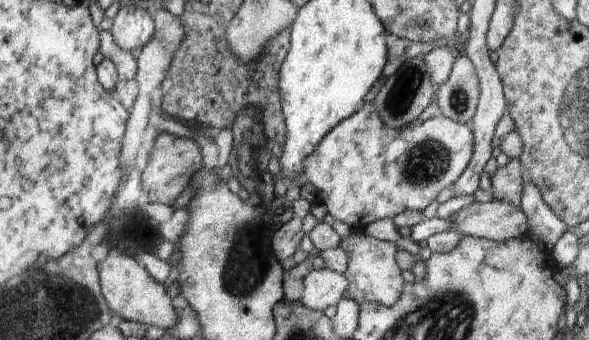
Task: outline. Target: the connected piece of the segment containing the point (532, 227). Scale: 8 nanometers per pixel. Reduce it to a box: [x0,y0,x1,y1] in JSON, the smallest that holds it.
[520,180,569,251]

